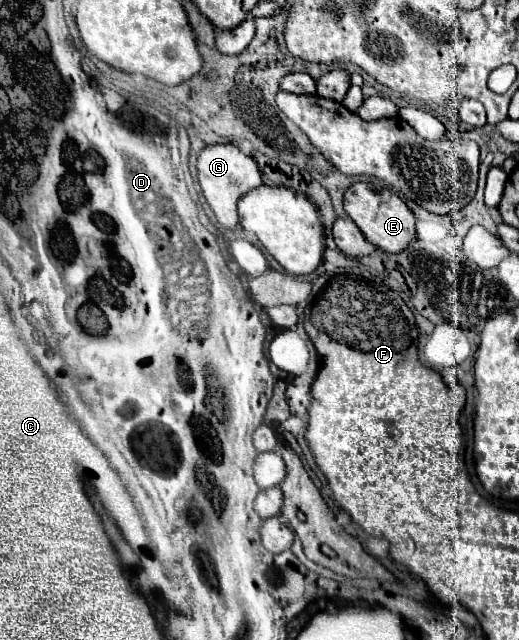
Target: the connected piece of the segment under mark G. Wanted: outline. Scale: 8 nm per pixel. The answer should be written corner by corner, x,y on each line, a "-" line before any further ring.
212,144
200,152
196,168
198,168
198,182
202,188
204,200
214,212
216,220
224,228
236,228
238,226
238,212
236,212
238,198
262,184
262,174
256,162
244,152
240,152
234,144

